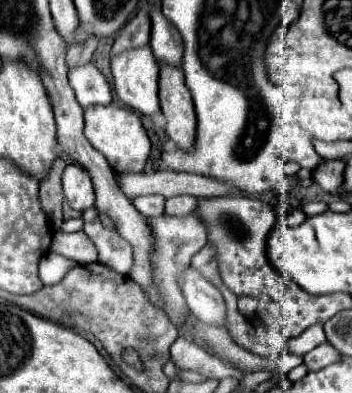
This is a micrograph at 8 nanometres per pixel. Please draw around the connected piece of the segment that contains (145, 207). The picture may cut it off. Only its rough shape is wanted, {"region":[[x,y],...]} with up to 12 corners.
{"region":[[161,195],[135,199],[133,205],[145,217],[165,213]]}

